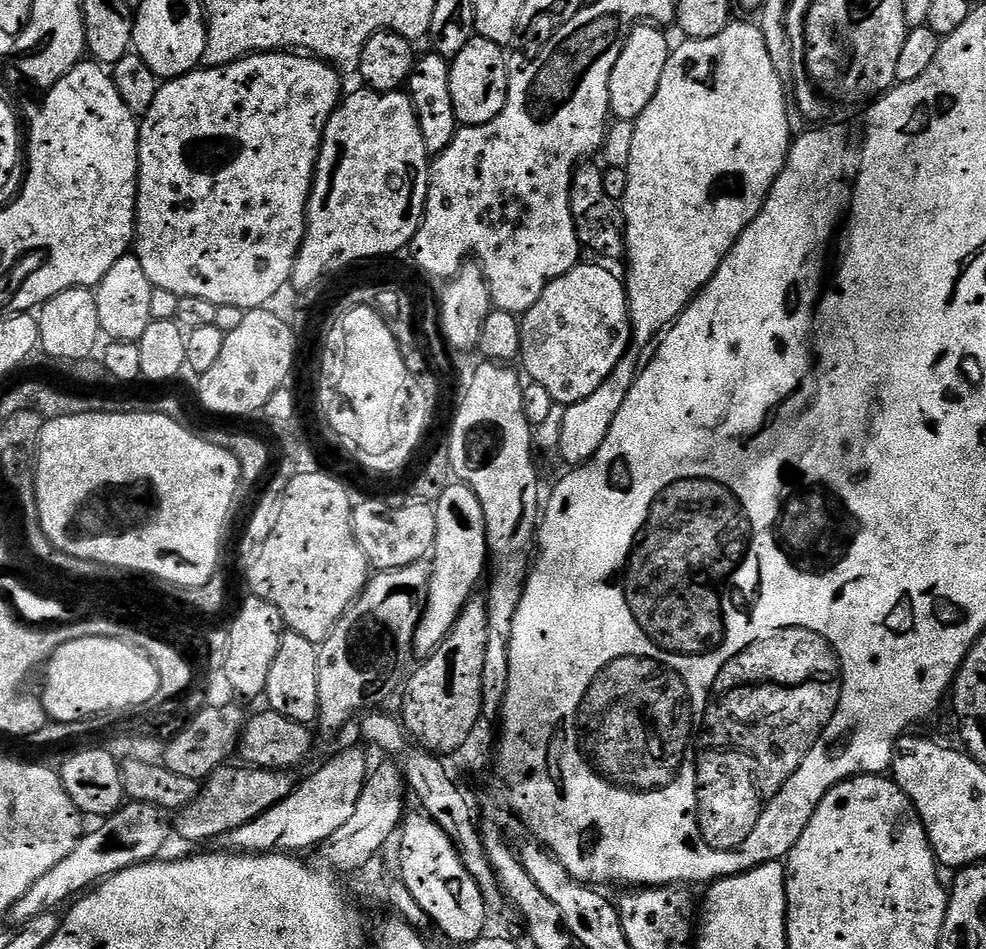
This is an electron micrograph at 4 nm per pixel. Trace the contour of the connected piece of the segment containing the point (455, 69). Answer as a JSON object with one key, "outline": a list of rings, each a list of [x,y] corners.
{"outline":[[[474,38],[458,55],[451,57],[450,98],[461,125],[490,122],[506,106],[510,61],[504,57],[504,52],[501,45]]]}

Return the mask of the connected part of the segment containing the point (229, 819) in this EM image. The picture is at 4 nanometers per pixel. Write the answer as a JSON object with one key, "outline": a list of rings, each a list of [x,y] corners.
{"outline":[[[225,766],[222,768],[217,768],[215,772],[212,773],[211,776],[207,777],[206,783],[201,787],[200,792],[197,794],[196,800],[190,802],[187,806],[179,810],[178,815],[175,817],[177,818],[176,824],[174,820],[174,832],[181,836],[184,840],[189,840],[192,844],[200,844],[203,840],[214,840],[218,836],[220,838],[227,837],[228,832],[230,830],[236,830],[238,826],[244,826],[246,822],[250,822],[254,818],[258,818],[260,815],[263,814],[266,810],[270,810],[274,807],[275,804],[278,802],[282,802],[287,798],[288,795],[292,793],[294,787],[294,779],[292,780],[293,773],[288,770],[269,770],[267,768],[257,768],[255,766],[239,766],[240,768],[231,768],[231,766]]]}

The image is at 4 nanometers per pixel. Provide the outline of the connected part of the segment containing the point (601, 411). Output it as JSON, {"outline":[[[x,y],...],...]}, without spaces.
{"outline":[[[635,350],[625,352],[624,357],[614,366],[612,373],[590,394],[590,398],[582,398],[582,402],[569,404],[563,409],[564,417],[560,420],[560,456],[568,466],[585,464],[602,446],[618,410],[622,410],[622,402],[626,402],[626,394],[634,386],[636,377],[642,367],[642,359]]]}

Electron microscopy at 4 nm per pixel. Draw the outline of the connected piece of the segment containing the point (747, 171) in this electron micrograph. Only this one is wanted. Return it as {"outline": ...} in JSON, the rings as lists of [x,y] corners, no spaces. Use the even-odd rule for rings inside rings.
{"outline":[[[729,22],[726,30],[722,30],[722,34],[714,34],[714,38],[702,38],[701,40],[685,39],[684,44],[680,44],[671,49],[668,61],[666,62],[666,70],[662,70],[662,82],[658,82],[658,90],[654,94],[654,98],[650,102],[650,106],[646,106],[646,110],[642,110],[642,114],[631,125],[632,141],[628,144],[628,162],[626,169],[628,171],[628,185],[626,186],[625,196],[622,201],[624,209],[624,251],[626,253],[626,265],[628,264],[628,276],[626,275],[626,287],[628,290],[628,321],[632,323],[631,343],[636,344],[640,348],[644,348],[648,343],[651,345],[681,314],[688,308],[689,302],[703,290],[710,282],[710,278],[714,278],[714,274],[718,270],[718,266],[722,266],[722,262],[726,258],[726,254],[730,254],[730,250],[736,245],[740,236],[746,230],[746,226],[750,226],[750,222],[754,222],[754,218],[762,210],[762,206],[766,202],[766,198],[770,194],[770,190],[774,186],[774,182],[778,178],[778,174],[784,169],[784,163],[788,160],[788,150],[794,139],[794,131],[792,132],[792,124],[788,121],[788,108],[790,112],[790,96],[784,93],[784,80],[780,77],[777,61],[770,58],[770,50],[766,50],[766,38],[762,34],[759,23],[752,24],[736,24],[737,22]]]}

